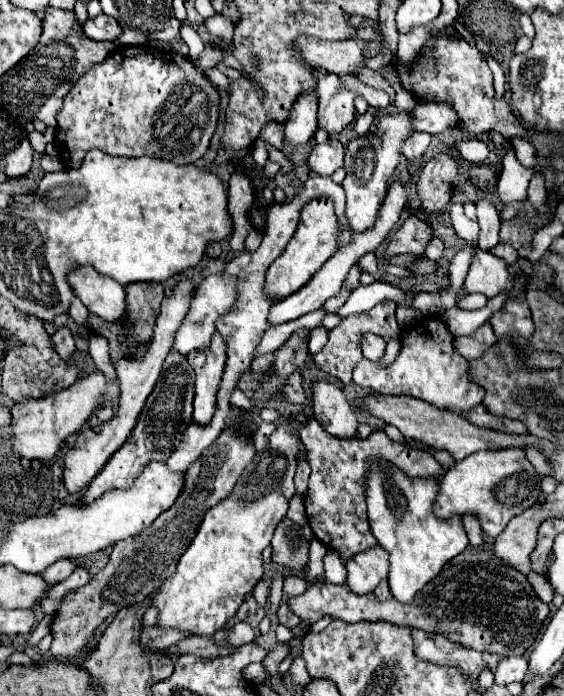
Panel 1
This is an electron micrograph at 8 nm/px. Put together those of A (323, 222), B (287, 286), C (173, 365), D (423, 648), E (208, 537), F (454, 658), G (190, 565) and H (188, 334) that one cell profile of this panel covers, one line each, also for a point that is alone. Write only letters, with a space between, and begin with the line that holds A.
A B
C
D F
E G
H

